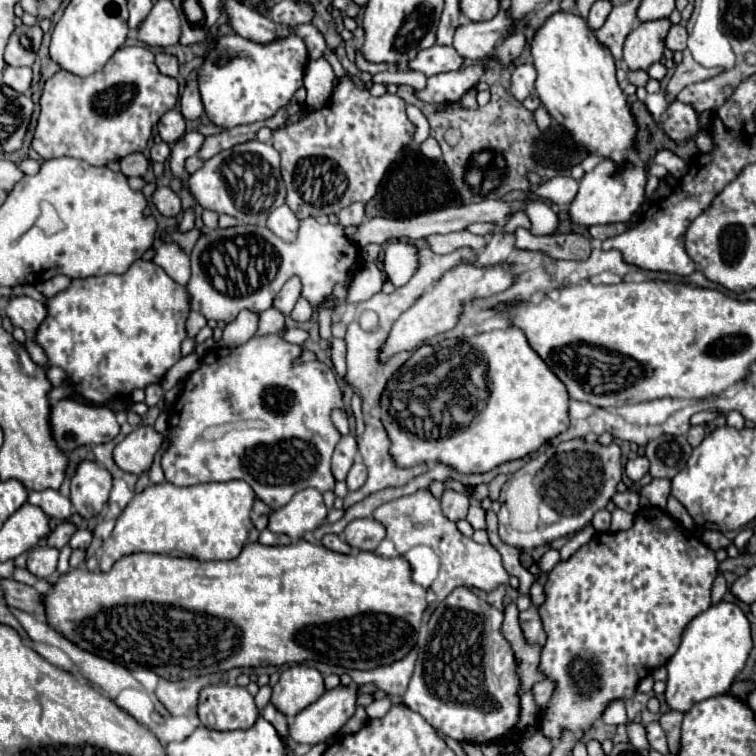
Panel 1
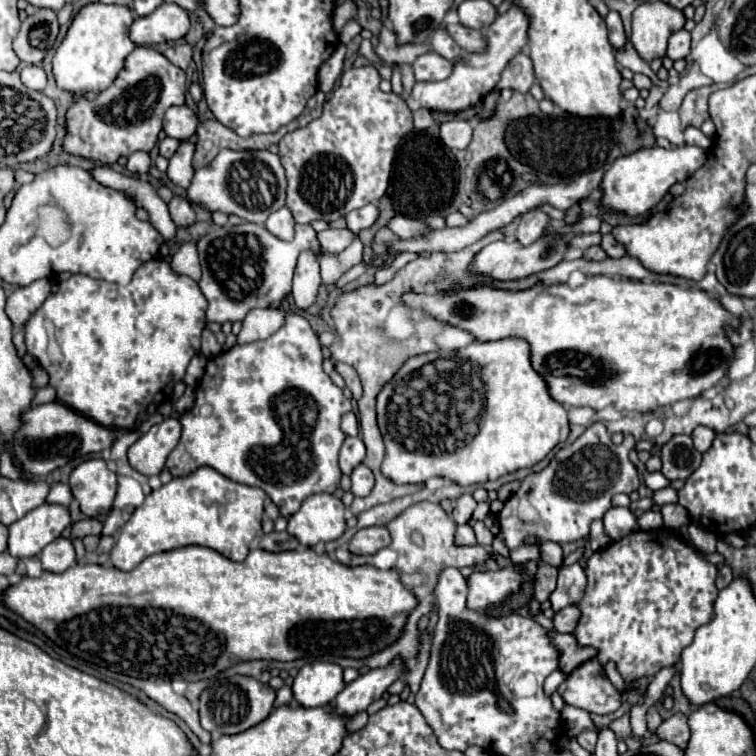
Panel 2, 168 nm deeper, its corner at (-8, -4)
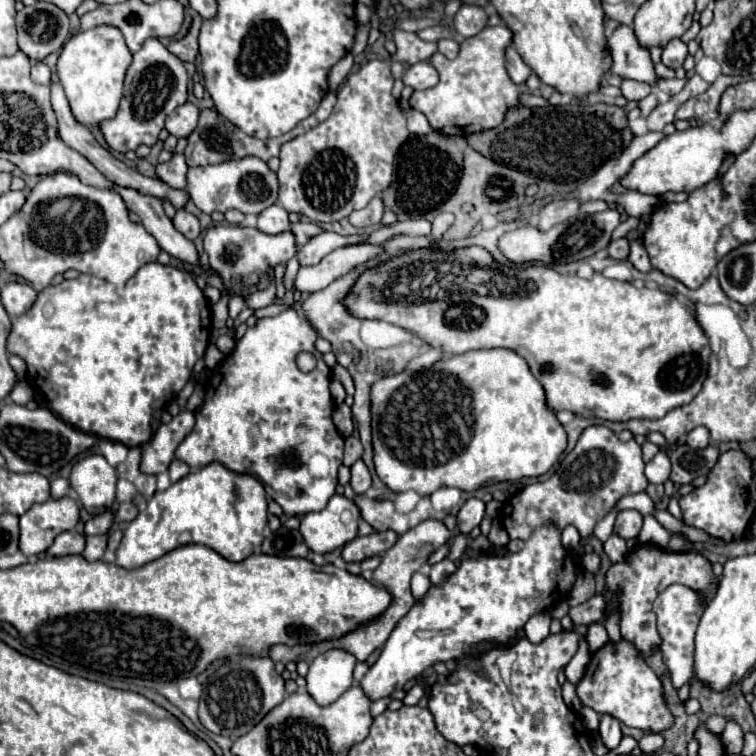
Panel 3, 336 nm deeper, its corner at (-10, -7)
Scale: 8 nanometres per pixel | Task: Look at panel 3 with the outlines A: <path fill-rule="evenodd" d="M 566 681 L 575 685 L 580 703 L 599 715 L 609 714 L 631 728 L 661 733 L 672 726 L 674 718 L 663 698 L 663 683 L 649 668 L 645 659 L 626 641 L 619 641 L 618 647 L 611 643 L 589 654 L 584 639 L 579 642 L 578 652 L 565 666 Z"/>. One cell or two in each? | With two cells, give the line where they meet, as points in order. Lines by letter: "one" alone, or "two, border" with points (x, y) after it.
A: two, border (591, 654), (580, 679), (575, 685)

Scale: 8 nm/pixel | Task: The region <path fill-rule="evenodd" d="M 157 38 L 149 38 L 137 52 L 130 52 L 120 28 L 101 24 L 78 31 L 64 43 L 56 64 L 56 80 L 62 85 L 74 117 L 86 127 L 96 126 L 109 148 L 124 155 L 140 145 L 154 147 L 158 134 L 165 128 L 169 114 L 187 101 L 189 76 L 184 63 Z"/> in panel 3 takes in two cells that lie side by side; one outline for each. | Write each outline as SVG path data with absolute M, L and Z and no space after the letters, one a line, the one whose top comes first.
M101 24L78 31L64 43L57 60L55 78L62 85L78 122L86 127L99 127L99 122L115 116L123 96L125 74L133 60L133 52L126 45L120 28Z
M149 38L137 52L126 71L123 96L115 116L99 122L99 131L109 148L124 155L140 145L154 147L158 134L165 128L169 114L187 101L189 76L184 63L157 38Z

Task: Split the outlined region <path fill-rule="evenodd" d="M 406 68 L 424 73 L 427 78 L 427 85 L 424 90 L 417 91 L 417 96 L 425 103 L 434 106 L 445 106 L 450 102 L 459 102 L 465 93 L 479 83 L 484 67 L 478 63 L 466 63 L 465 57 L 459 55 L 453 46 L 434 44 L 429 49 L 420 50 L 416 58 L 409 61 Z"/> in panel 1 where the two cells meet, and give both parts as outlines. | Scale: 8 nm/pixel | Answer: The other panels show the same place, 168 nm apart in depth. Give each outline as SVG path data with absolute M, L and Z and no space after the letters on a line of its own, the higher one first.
M434 44L429 49L420 50L406 68L424 73L428 78L438 73L456 71L466 64L465 57L459 55L453 46Z
M468 63L456 71L432 75L427 78L425 89L417 91L417 96L421 101L439 107L450 102L457 103L479 83L483 70L481 64Z

